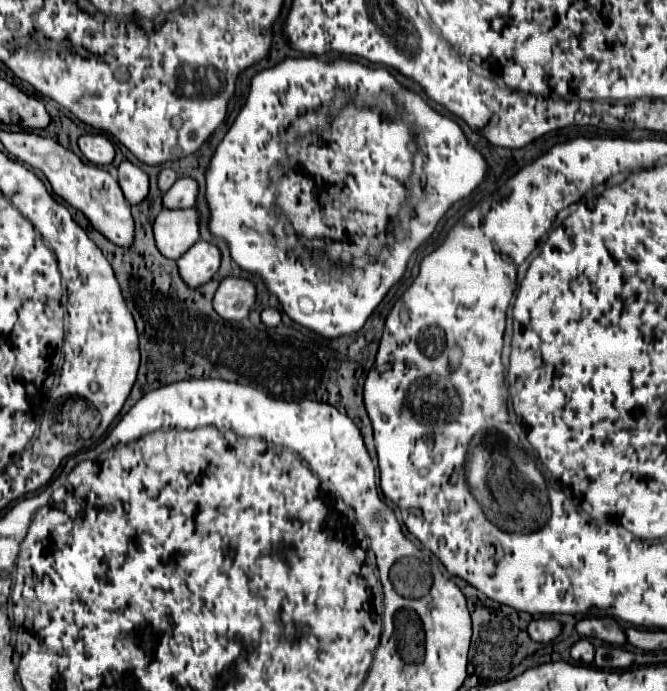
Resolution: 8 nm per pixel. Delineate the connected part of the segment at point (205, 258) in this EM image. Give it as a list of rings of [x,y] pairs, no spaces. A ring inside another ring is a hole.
[[[204,240],[196,242],[184,256],[178,260],[178,272],[188,288],[200,288],[206,284],[216,270],[220,268],[220,250],[214,244]]]

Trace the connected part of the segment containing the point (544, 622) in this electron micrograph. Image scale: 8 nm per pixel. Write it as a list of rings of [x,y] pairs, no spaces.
[[[536,618],[528,624],[528,634],[536,642],[550,642],[562,632],[562,624],[554,618]]]

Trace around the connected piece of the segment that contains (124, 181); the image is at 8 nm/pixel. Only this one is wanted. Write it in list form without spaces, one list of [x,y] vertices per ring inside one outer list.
[[[124,160],[118,166],[118,184],[124,192],[124,196],[128,198],[130,204],[138,204],[146,198],[148,194],[148,176],[146,172],[142,172],[138,166],[134,166],[132,162]]]

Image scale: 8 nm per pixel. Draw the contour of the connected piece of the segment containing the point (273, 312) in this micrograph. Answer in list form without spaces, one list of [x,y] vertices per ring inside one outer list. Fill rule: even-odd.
[[[266,308],[266,310],[262,310],[260,320],[262,320],[262,324],[264,324],[264,326],[274,328],[274,326],[278,326],[278,324],[280,324],[280,312],[278,312],[276,308]]]

